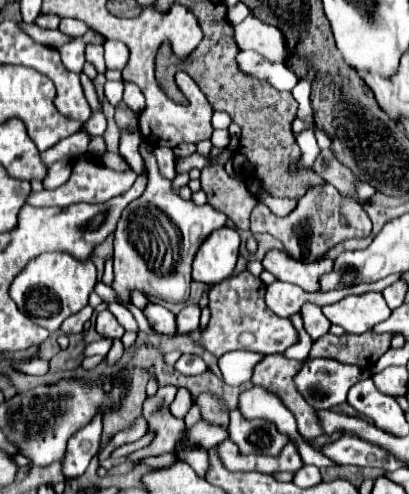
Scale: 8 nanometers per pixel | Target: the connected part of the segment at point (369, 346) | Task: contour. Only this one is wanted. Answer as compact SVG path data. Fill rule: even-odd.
M368 331L363 334L345 333L339 338L328 332L313 342L311 358L325 356L325 358L335 358L339 362L371 368L375 360L379 360L381 354L389 350L389 340L392 335L392 333L377 334Z

